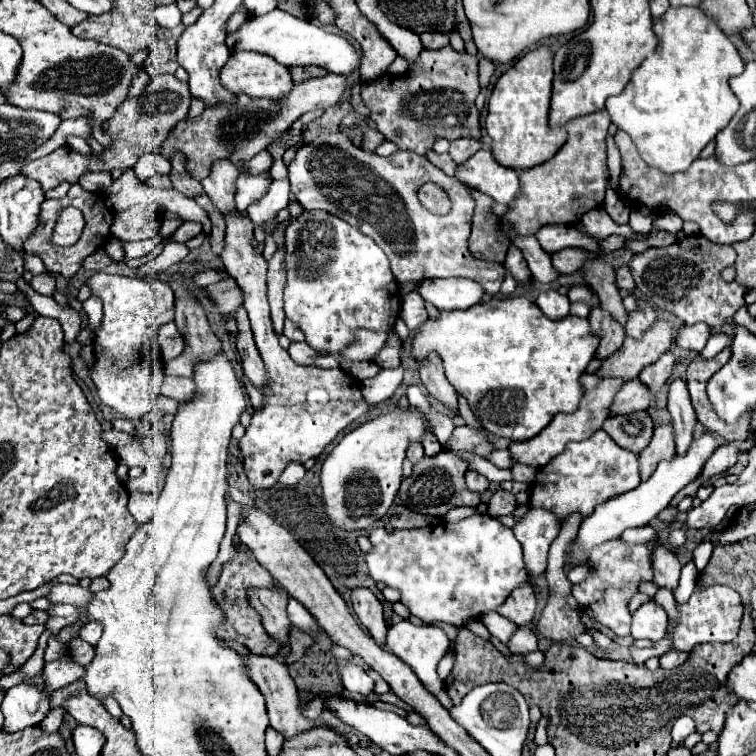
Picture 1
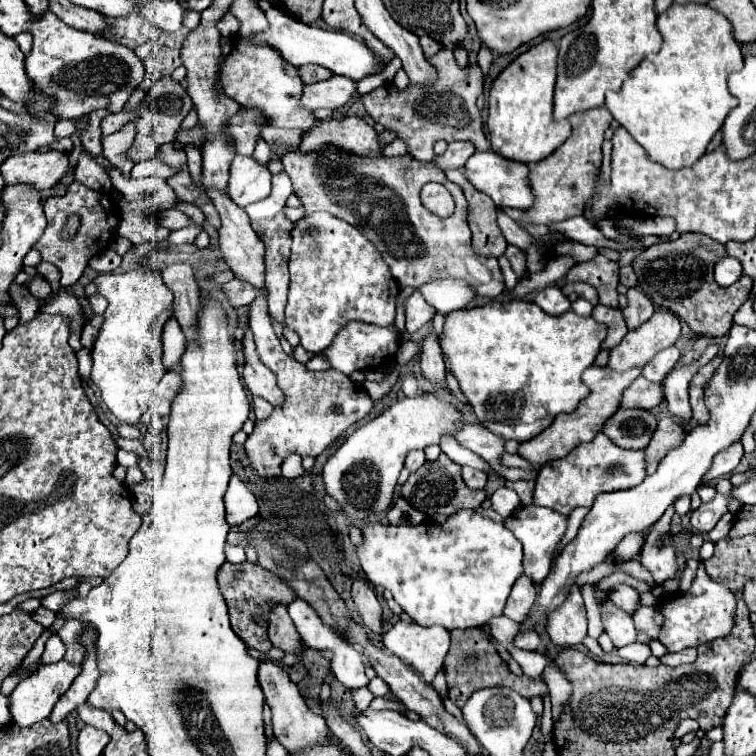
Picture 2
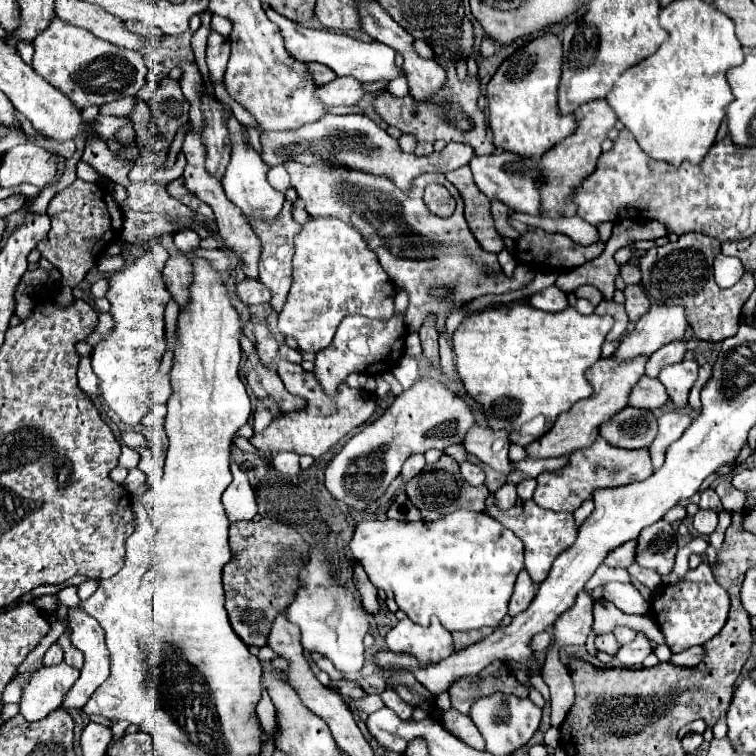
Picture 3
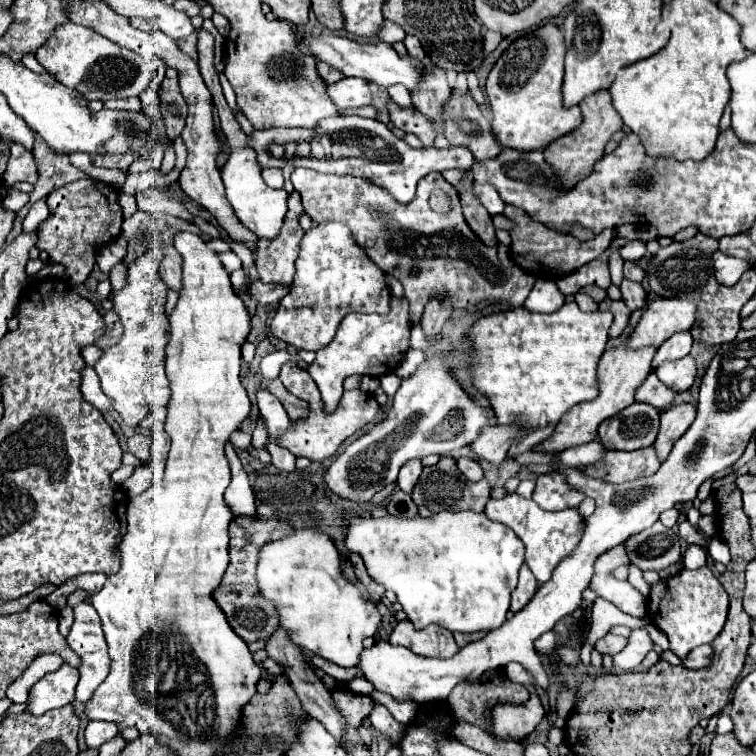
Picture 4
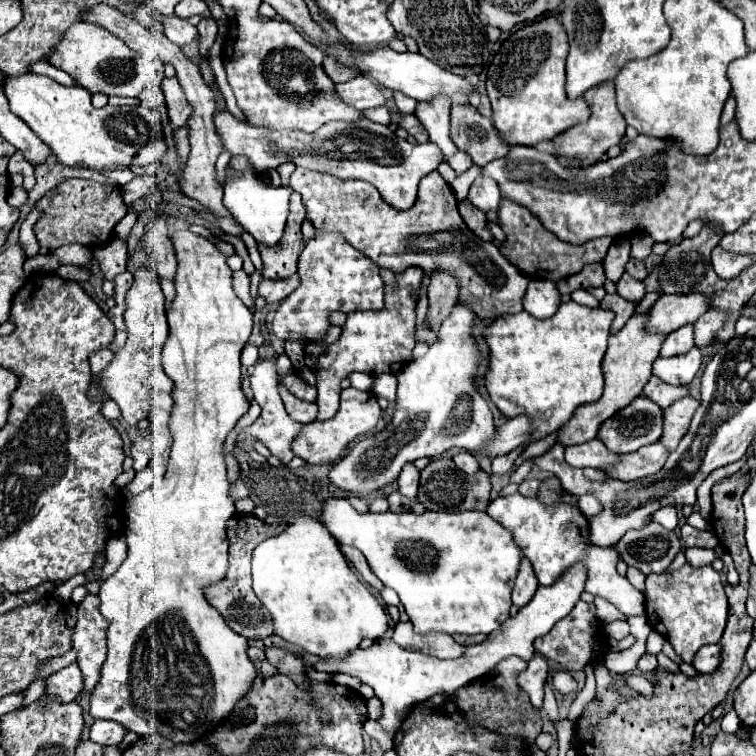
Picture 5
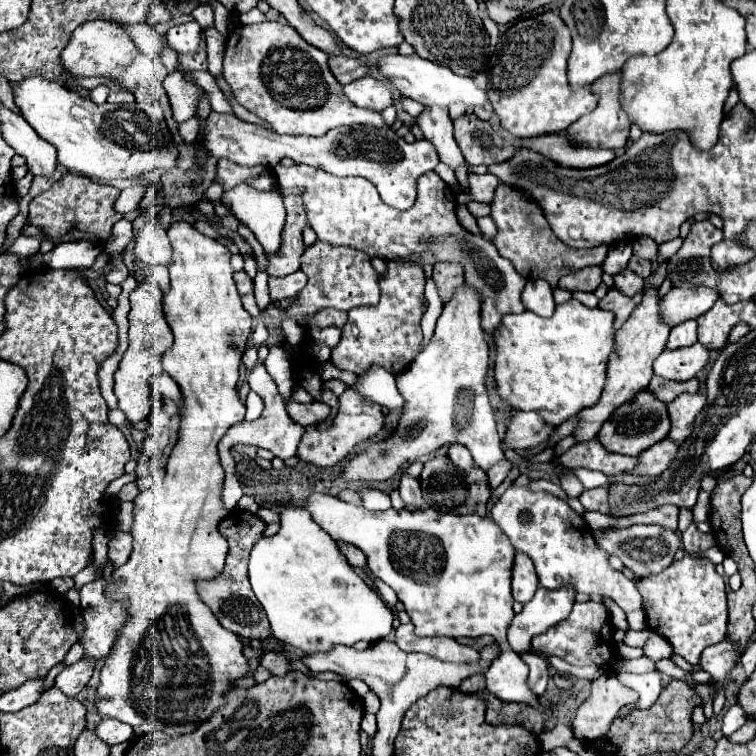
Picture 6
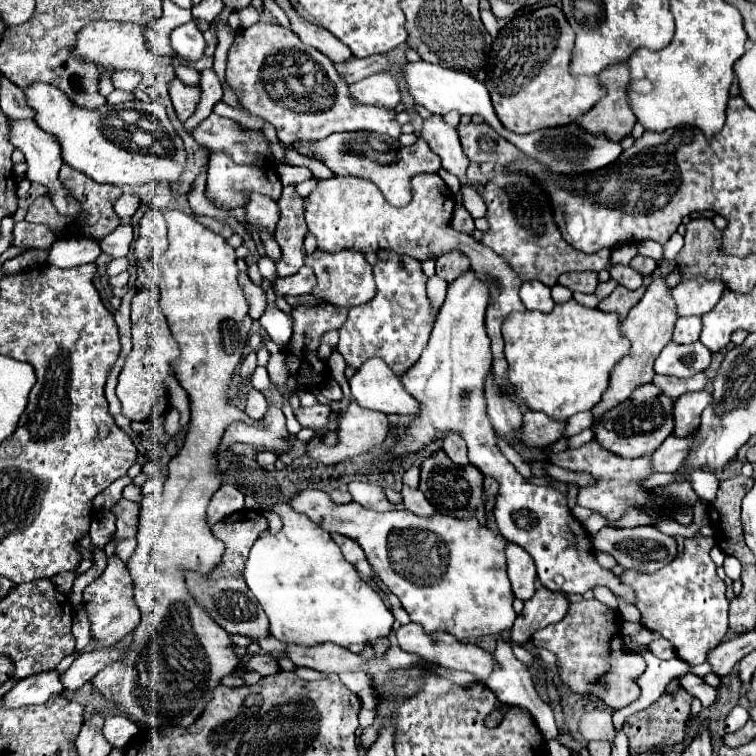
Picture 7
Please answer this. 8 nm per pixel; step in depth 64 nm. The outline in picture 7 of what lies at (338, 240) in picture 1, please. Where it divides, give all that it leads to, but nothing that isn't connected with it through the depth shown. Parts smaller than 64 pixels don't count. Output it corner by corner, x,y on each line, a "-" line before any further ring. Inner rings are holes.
316,248
312,254
306,254
304,264
308,268
312,268
314,274
316,274
318,284
312,290
310,296
314,296
318,302
352,308
352,306
358,306
358,304
364,304
364,302
372,300
372,296
376,294
372,266
366,262
366,258
364,258
362,252
344,250
344,252
328,254
328,252
322,252
320,248
-
322,292
324,292
324,300
322,300

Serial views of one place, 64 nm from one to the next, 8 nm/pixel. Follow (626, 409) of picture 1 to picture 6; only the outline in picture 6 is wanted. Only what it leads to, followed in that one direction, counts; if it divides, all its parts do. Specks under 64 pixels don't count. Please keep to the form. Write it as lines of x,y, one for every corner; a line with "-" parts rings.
652,376
650,384
648,384
648,392
652,392
658,400
664,400
666,404
670,404
676,396
684,394
684,392
698,392
700,384
698,380
688,380
688,382
672,382
672,380
664,380
660,376

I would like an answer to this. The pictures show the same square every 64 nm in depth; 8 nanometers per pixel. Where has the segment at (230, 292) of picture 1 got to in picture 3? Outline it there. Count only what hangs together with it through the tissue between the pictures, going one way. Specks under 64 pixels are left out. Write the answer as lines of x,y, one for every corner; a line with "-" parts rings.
242,280
236,284
236,296
244,304
264,304
270,300
270,290
258,280

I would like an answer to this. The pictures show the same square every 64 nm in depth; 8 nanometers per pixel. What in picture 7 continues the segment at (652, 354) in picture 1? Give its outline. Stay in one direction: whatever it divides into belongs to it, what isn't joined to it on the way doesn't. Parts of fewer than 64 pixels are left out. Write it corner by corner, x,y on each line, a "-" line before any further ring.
694,278
672,288
672,298
676,300
678,316
702,316
710,312
724,292
724,284
720,280

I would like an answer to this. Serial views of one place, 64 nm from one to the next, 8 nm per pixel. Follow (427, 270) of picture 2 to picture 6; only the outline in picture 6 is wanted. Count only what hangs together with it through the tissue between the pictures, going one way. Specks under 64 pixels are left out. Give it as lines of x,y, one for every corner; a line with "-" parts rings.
296,164
290,168
274,168
280,188
302,188
308,224
318,234
318,240
334,246
356,248
370,258
382,260
412,260
420,266
436,262
458,262
464,266
464,282
480,290
482,298
482,328
494,336
504,314
524,312
520,294
526,278
522,278
510,260
496,252
496,246
480,236
470,234
456,220
456,198
450,186
436,174
426,172
418,180
416,204
400,212
384,204
376,188
364,178
336,178
312,166

